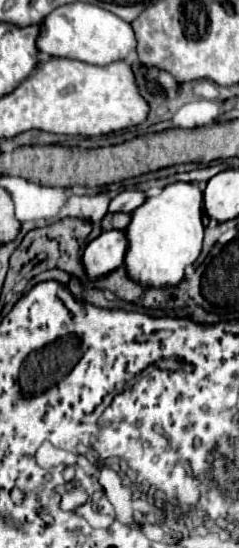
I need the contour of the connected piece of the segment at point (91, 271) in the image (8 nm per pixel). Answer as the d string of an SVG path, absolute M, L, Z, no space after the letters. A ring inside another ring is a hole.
M107 230L87 244L83 252L83 264L91 280L117 270L125 260L125 250L129 242L125 230Z

